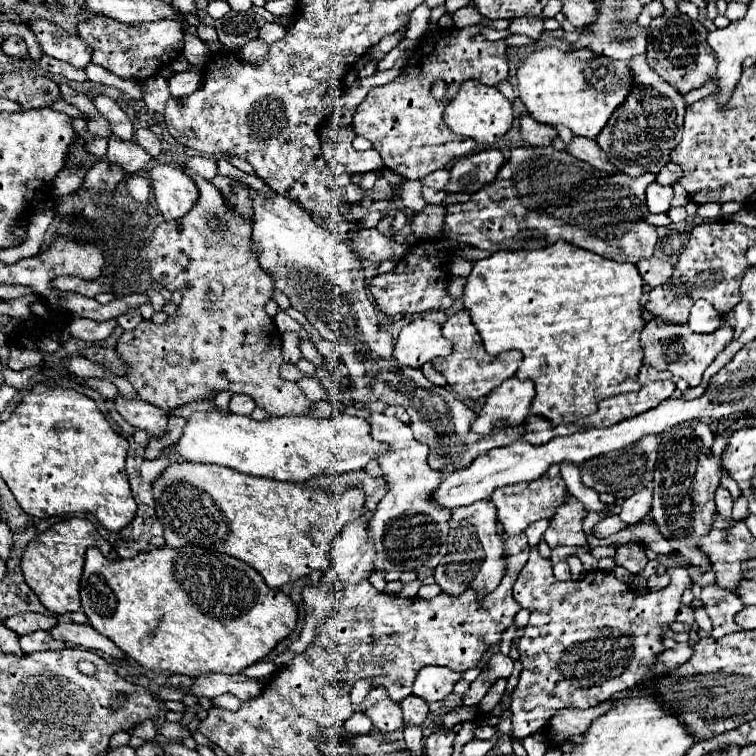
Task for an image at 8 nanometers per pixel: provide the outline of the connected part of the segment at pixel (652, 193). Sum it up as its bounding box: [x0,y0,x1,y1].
[647,182,673,214]

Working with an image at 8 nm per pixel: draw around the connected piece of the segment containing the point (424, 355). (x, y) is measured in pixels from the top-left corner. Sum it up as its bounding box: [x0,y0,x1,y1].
[393,318,451,368]

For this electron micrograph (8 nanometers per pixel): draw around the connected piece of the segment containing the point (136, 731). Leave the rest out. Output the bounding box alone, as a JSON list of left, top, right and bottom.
[131,720,157,742]

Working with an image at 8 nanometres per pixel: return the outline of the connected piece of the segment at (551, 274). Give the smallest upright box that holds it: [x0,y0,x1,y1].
[463,240,645,426]

